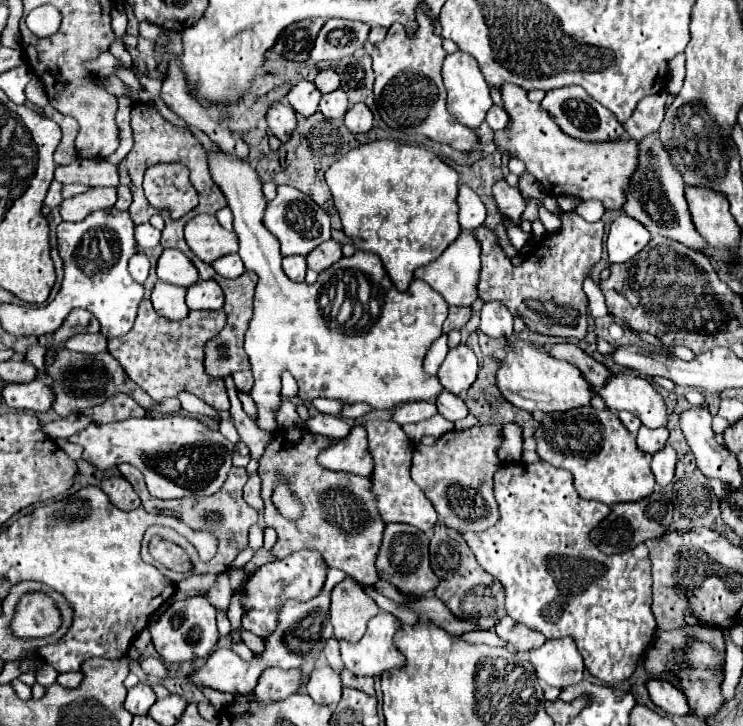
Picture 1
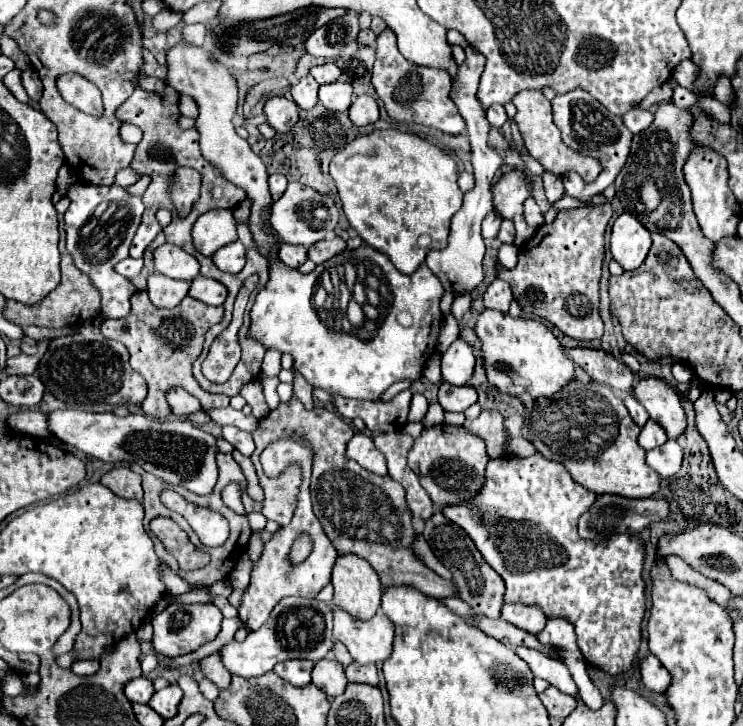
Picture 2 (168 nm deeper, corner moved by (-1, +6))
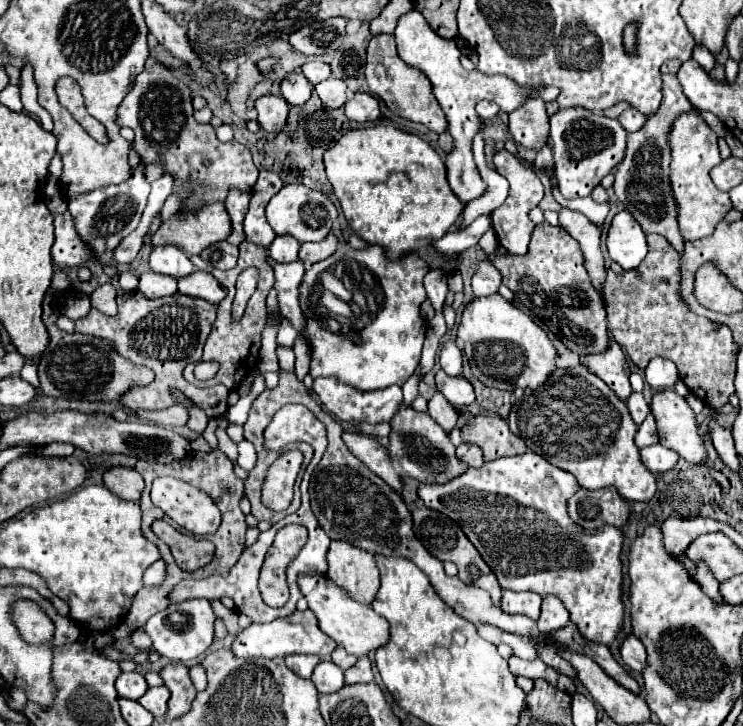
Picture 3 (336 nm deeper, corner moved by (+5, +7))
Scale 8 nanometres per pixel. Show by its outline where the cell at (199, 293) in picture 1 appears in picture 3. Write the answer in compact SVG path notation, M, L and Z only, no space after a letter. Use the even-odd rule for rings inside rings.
M194 271L188 277L178 279L178 291L182 295L198 297L214 305L218 305L226 297L226 289L206 271Z

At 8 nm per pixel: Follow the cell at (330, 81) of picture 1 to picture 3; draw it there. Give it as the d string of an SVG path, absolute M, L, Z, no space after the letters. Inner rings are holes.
M314 59L314 61L302 65L302 73L306 75L306 79L312 85L316 85L316 83L320 83L320 81L324 81L324 79L330 77L330 65L324 63L324 61L320 61L320 59Z

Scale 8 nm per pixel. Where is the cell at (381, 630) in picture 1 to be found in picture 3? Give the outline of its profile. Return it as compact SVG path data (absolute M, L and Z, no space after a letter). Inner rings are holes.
M306 575L306 577L300 577L298 581L300 581L300 589L302 589L304 597L308 599L308 607L318 617L320 629L328 637L332 637L338 645L342 645L350 655L362 657L362 655L368 655L370 651L376 651L382 645L386 645L386 641L390 637L386 619L378 617L378 613L374 613L374 609L370 609L370 605L362 605L362 603L350 599L342 589L334 587L326 575L320 575L320 577Z

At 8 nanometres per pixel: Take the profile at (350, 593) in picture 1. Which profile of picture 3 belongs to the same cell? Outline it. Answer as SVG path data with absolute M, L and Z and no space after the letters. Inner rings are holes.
M332 541L328 549L328 579L346 589L346 593L364 605L370 605L378 593L380 579L378 567L370 553L346 545L344 541Z

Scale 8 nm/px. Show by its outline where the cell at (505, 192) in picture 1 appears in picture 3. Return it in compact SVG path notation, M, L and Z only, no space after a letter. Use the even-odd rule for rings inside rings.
M504 149L496 153L494 165L496 165L496 171L498 171L502 177L508 179L508 183L510 183L510 193L508 193L508 199L506 199L500 207L496 207L496 209L492 211L492 215L490 215L490 219L492 219L492 229L494 229L496 237L498 237L498 241L500 241L508 251L512 251L514 255L522 255L522 253L526 253L526 249L528 249L528 241L530 241L530 235L532 235L532 229L534 229L534 223L530 221L528 211L540 203L540 199L542 199L542 195L544 195L544 187L542 187L540 179L536 177L536 173L534 173L532 169L524 167L512 153L508 153L508 151L504 151Z

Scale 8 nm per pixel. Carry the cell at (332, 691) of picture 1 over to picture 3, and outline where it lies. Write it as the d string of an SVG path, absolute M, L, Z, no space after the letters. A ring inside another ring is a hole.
M320 661L314 667L312 681L314 681L318 693L326 695L326 693L338 691L344 685L344 675L342 675L342 669L338 665L334 665L332 661Z

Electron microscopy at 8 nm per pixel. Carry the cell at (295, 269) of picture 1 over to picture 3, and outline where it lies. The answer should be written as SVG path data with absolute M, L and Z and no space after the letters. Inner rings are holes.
M282 235L272 241L268 253L272 259L276 259L280 263L290 263L290 261L298 259L298 249L300 249L300 243L294 237Z

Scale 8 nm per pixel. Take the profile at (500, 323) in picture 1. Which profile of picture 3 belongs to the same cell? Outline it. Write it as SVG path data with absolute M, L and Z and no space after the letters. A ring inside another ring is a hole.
M480 263L478 271L472 277L472 291L476 297L488 297L498 293L498 287L502 285L502 277L496 271L496 267L492 267L490 263Z

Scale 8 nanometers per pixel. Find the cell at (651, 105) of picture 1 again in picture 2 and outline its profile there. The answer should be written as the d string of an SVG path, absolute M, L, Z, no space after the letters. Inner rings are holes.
M632 108L628 114L622 116L626 128L628 128L630 132L634 132L634 134L646 130L646 128L652 124L652 118L654 118L654 116L652 116L648 110L640 110L640 108Z

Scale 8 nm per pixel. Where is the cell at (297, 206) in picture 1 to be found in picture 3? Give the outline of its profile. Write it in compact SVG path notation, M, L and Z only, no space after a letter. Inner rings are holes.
M290 183L290 185L284 185L270 199L270 203L266 207L266 219L268 219L270 227L276 231L276 235L292 235L300 243L322 241L330 233L334 221L338 219L338 209L328 199L328 195L312 191L312 189L304 187L302 183Z

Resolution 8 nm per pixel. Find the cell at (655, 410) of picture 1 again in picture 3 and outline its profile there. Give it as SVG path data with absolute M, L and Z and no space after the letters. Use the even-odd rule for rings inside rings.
M674 389L656 391L650 401L650 413L656 419L660 443L664 447L674 449L690 463L702 463L706 459L706 449L696 429L694 411L688 407L684 397L680 397Z

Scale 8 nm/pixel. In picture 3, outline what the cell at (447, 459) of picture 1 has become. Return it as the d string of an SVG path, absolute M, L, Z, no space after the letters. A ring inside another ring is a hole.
M404 407L394 415L394 421L390 421L392 433L390 433L390 443L388 451L390 457L398 459L398 467L402 473L410 475L418 483L446 483L456 477L460 477L468 465L464 461L458 461L456 457L456 447L450 441L450 435L428 415L428 413L418 413L410 407Z

